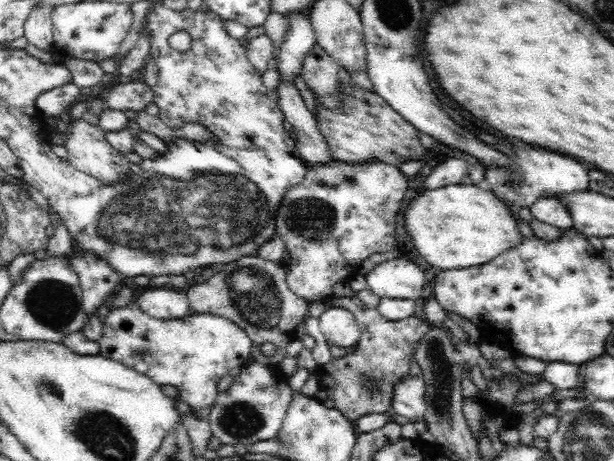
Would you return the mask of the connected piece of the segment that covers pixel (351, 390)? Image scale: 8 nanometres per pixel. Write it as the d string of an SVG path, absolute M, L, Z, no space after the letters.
M356 295L347 298L333 296L328 303L330 307L351 311L361 330L361 336L354 352L340 358L332 358L327 364L317 368L320 390L335 401L336 410L351 421L365 414L390 414L394 386L401 376L409 372L411 348L428 334L431 326L423 319L419 320L413 316L387 321L375 307L363 305Z

